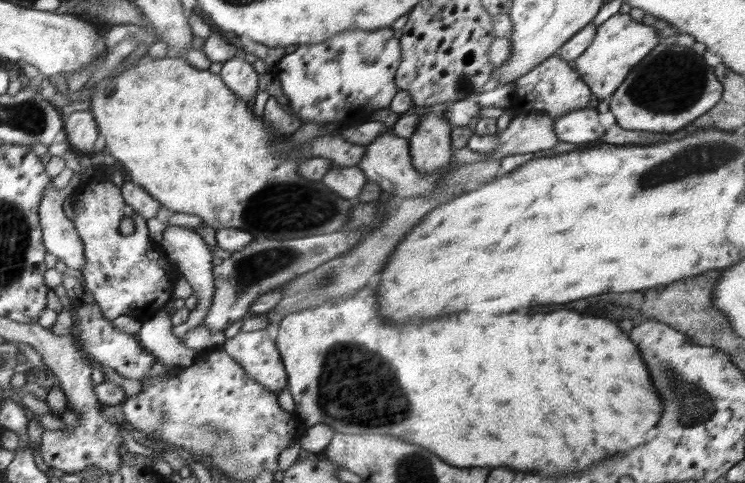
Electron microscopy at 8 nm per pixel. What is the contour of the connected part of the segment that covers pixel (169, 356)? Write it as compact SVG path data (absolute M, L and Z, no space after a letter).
M165 309L141 323L141 329L135 334L145 350L149 350L158 362L165 364L172 372L194 364L197 349L184 346L173 335L171 315Z

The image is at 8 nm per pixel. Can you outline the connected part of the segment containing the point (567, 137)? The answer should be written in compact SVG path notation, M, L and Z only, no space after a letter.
M596 109L573 111L554 120L554 132L561 142L573 144L590 143L602 139L604 128L598 118Z

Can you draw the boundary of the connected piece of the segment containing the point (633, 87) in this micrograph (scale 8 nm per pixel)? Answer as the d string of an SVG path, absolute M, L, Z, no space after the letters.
M661 40L628 74L624 82L616 89L616 92L610 96L610 112L616 118L617 126L630 131L651 131L651 132L674 132L674 134L680 134L682 132L682 126L693 123L700 116L709 112L716 104L721 101L721 94L723 93L723 84L718 82L713 67L713 61L708 55L698 55L692 50L692 47L685 47L684 45L675 44L673 40L666 41Z

